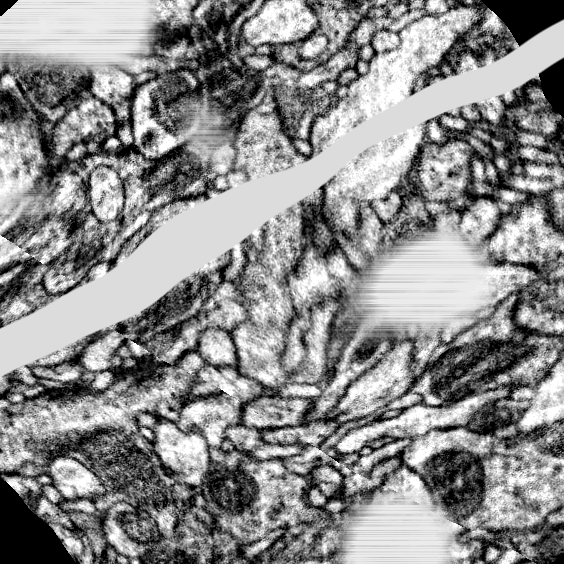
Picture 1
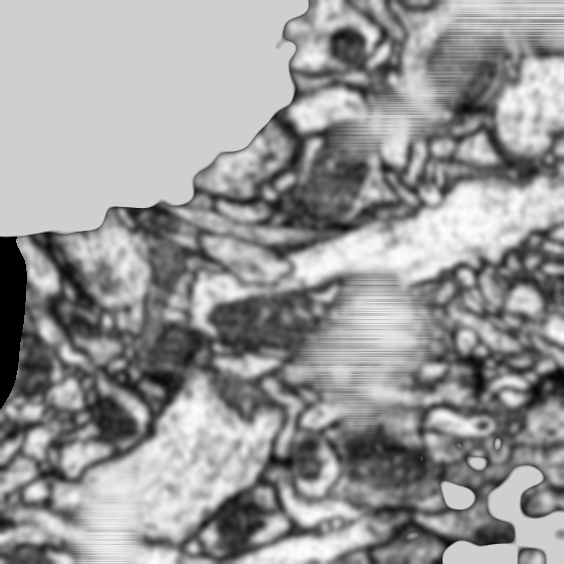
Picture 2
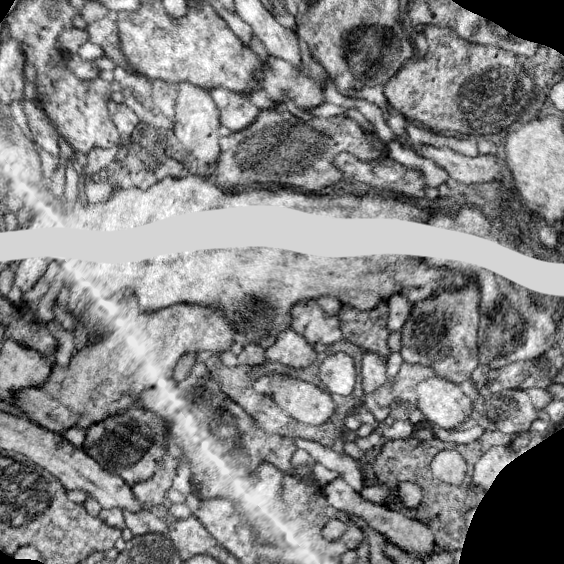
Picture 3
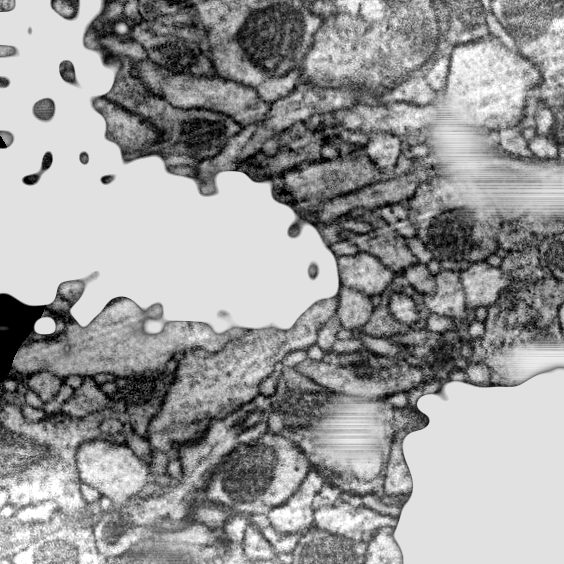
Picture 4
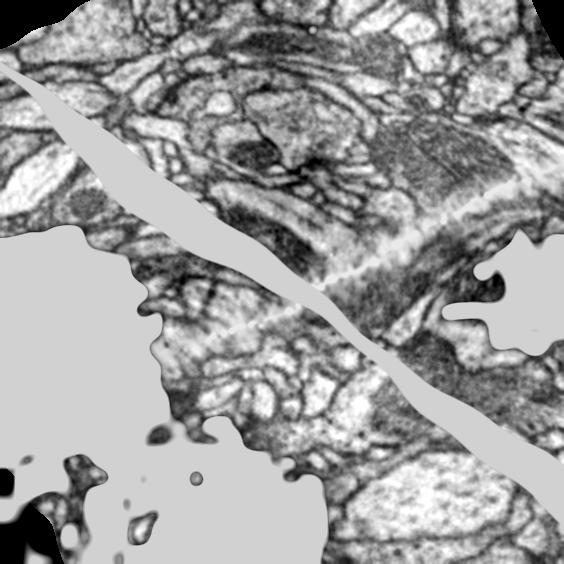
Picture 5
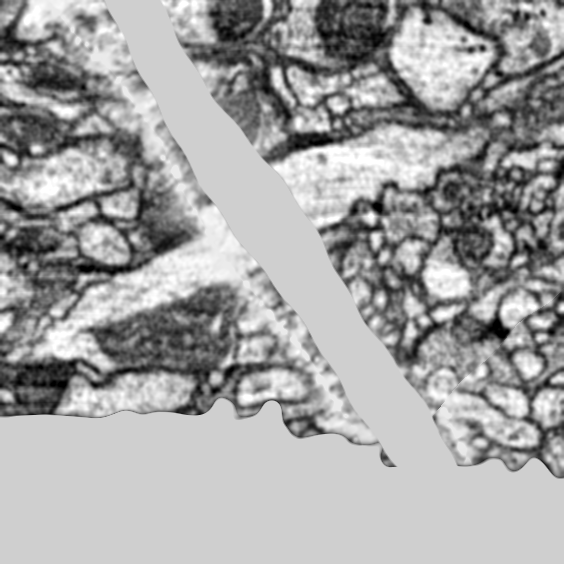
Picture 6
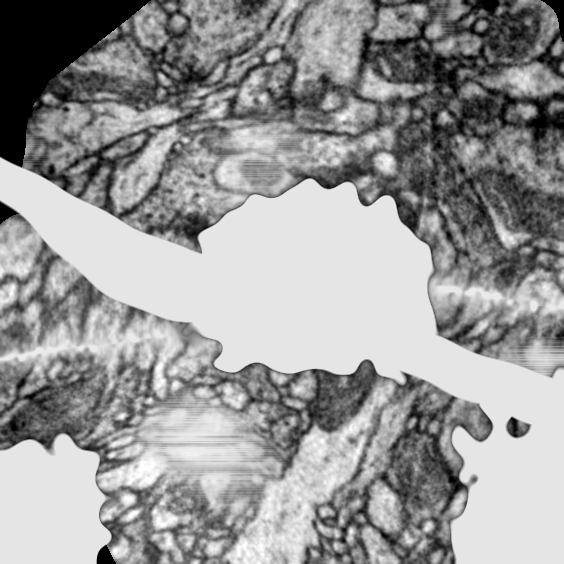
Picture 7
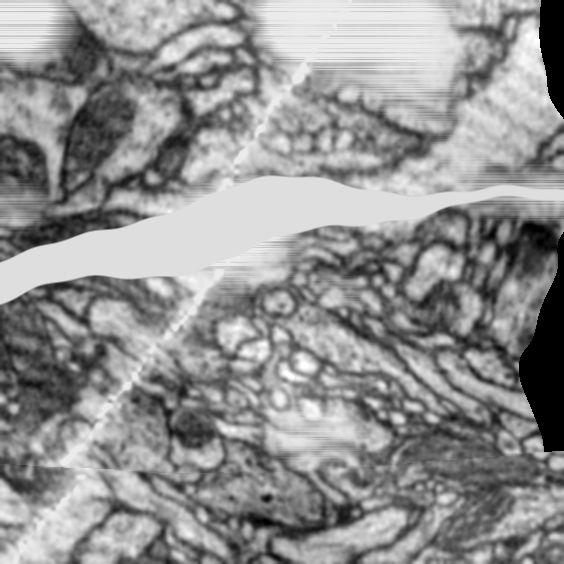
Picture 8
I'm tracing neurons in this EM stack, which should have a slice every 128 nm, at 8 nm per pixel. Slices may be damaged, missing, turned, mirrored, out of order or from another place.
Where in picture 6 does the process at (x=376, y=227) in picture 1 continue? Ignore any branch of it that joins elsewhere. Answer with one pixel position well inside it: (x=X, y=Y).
(x=88, y=276)

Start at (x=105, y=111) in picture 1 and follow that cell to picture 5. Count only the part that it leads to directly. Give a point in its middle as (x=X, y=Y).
(x=12, y=148)

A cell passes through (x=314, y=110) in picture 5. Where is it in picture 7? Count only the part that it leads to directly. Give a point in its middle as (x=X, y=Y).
(x=308, y=153)

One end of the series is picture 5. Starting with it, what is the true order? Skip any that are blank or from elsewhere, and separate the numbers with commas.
5, 8, 7, 2, 6, 3, 4, 1

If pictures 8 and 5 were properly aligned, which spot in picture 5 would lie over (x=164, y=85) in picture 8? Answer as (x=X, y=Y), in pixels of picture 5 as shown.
(x=375, y=443)

